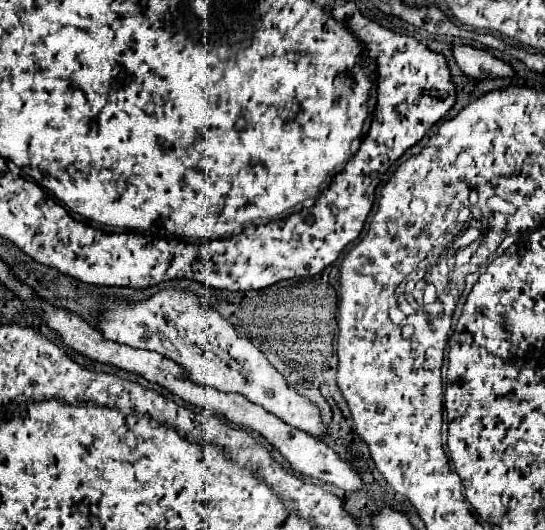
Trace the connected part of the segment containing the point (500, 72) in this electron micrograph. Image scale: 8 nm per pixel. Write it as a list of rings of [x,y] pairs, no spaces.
[[[452,45],[452,55],[454,55],[460,71],[472,79],[514,75],[510,65],[506,65],[504,61],[500,61],[472,45]]]

